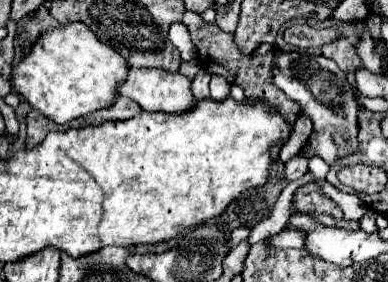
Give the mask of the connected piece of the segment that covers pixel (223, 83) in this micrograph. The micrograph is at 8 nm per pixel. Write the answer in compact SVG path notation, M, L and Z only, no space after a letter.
M217 74L211 76L211 98L213 100L221 100L221 98L227 98L229 94L229 82Z

